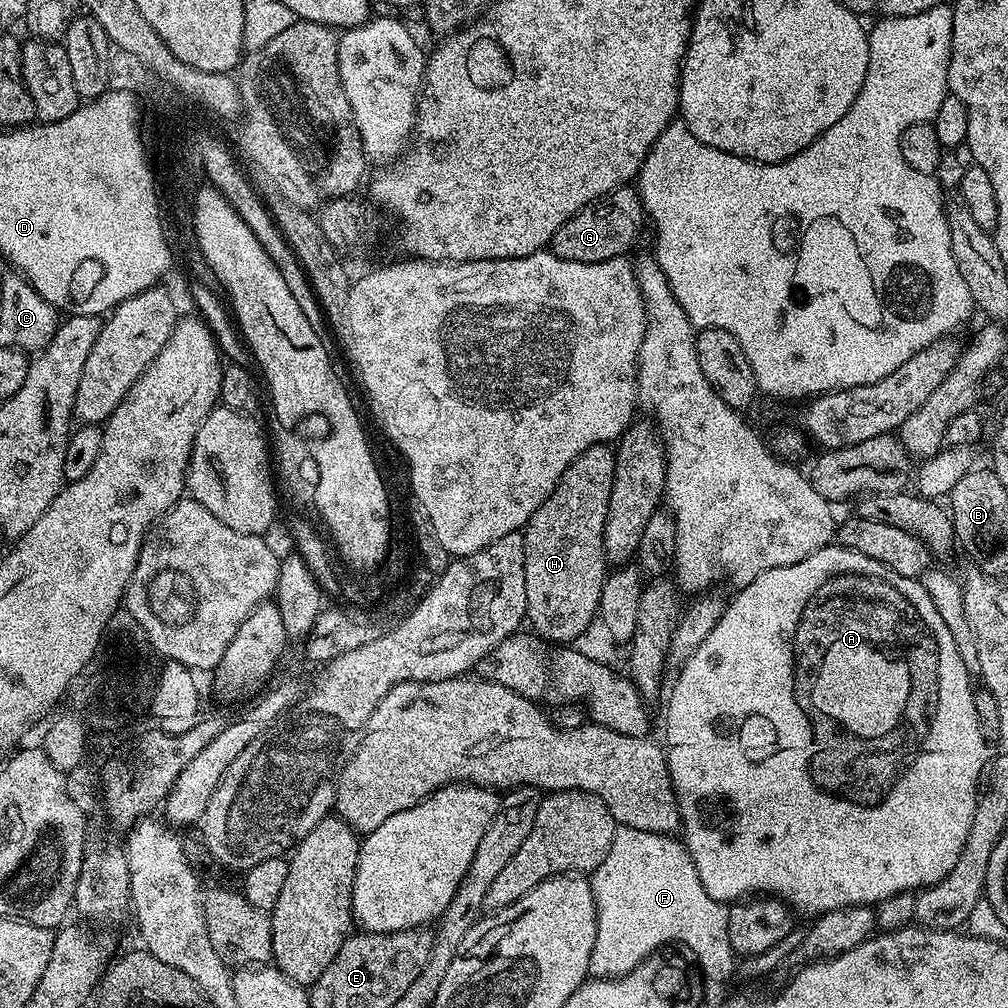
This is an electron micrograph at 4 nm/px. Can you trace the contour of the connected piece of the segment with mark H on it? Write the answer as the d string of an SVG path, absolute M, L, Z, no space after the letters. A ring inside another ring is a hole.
M595 444L562 474L558 486L534 510L524 525L526 558L526 617L531 631L541 641L553 640L556 646L576 642L597 619L600 595L606 575L604 527L616 454L608 444Z

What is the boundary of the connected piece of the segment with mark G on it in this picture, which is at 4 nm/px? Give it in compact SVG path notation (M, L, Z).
M632 186L616 188L607 196L586 204L582 211L575 212L554 234L550 250L558 258L570 262L606 262L628 253L635 246L644 224L646 228L644 202L639 191Z

